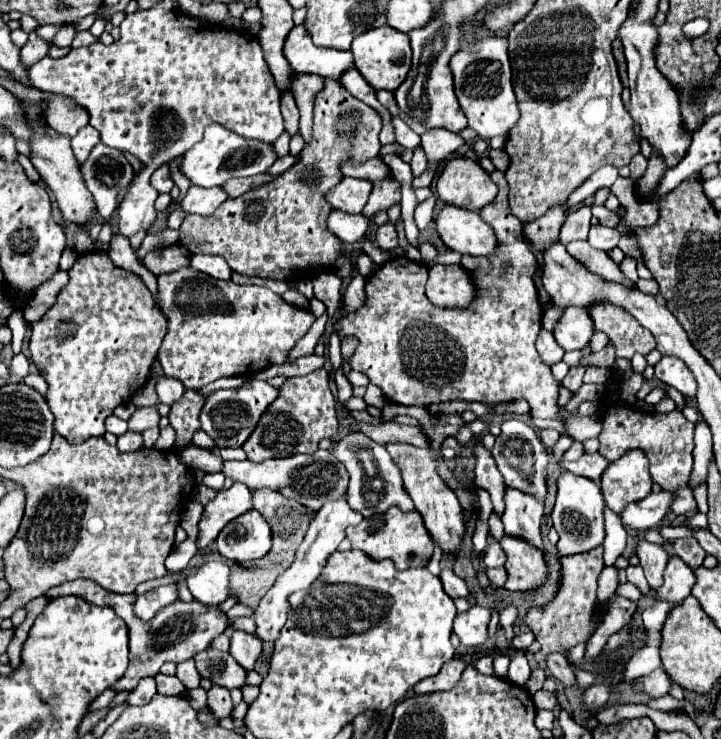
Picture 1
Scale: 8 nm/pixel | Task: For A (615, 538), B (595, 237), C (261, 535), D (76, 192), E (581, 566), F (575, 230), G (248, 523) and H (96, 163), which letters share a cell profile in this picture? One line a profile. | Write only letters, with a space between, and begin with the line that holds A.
A
B
C G
D
E
F
H

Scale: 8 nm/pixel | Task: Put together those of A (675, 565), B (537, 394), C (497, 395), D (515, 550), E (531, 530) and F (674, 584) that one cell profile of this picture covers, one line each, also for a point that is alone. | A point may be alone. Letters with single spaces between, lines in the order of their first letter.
A F
B C
D
E

